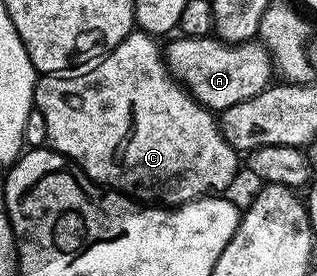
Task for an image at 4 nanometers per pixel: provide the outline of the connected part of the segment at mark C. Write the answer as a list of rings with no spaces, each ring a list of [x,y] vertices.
[[[139,30],[132,31],[125,40],[118,42],[118,46],[114,46],[112,52],[107,52],[105,56],[100,57],[91,67],[81,71],[79,74],[41,75],[36,81],[34,106],[40,111],[42,118],[46,118],[47,143],[75,165],[93,185],[99,186],[99,184],[104,184],[100,186],[113,192],[127,194],[129,197],[131,197],[130,195],[137,196],[140,200],[161,200],[164,204],[179,206],[188,204],[192,200],[198,200],[200,197],[209,194],[227,193],[227,188],[231,186],[232,179],[236,176],[238,153],[226,142],[226,138],[220,132],[217,117],[209,109],[202,107],[184,89],[184,85],[179,84],[172,77],[172,73],[168,71],[168,66],[164,62],[161,41],[157,37],[148,35],[147,32],[141,32]]]

